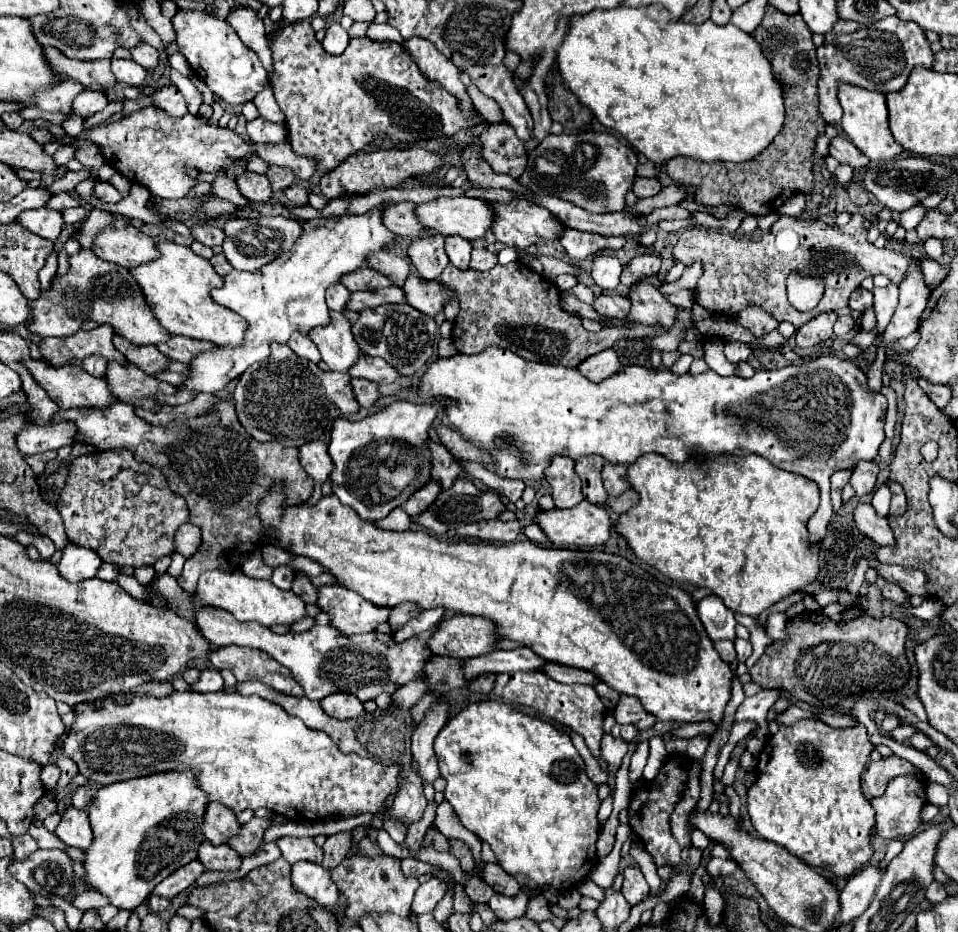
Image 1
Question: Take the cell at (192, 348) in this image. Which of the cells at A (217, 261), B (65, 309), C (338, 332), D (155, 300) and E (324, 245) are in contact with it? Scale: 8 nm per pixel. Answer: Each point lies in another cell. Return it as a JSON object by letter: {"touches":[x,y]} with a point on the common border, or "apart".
{"A":"apart","B":{"touches":[164,341]},"C":"apart","D":{"touches":[195,338]},"E":{"touches":[200,352]}}

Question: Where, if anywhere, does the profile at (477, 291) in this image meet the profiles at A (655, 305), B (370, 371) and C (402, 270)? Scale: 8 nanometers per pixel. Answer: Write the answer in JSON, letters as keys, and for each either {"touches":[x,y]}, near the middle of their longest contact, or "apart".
{"A":{"touches":[650,324]},"B":"apart","C":"apart"}

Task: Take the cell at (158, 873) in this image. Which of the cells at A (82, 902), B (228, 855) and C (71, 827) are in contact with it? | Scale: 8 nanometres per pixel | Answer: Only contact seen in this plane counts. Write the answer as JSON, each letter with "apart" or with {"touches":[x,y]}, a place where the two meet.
{"A":{"touches":[98,893]},"B":{"touches":[198,848]},"C":{"touches":[90,829]}}

